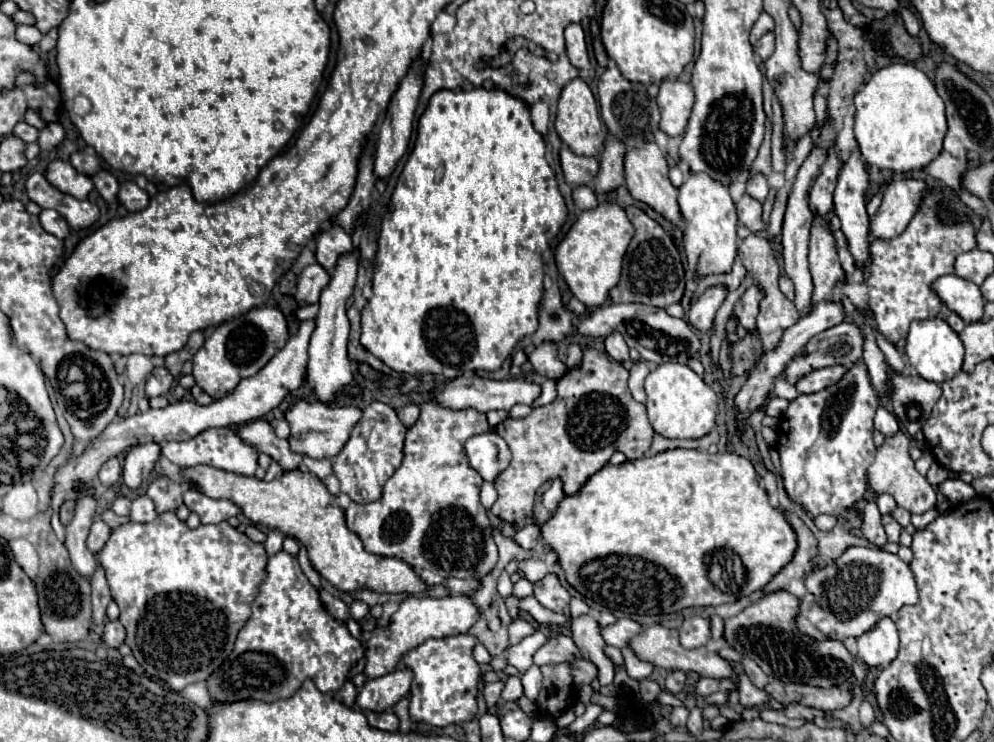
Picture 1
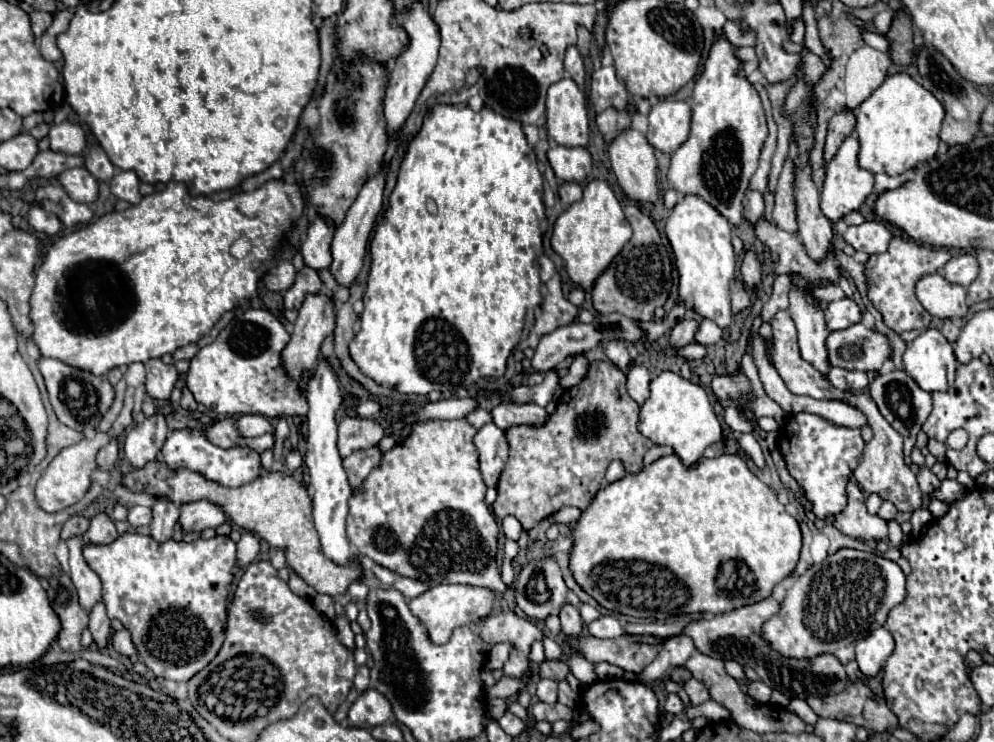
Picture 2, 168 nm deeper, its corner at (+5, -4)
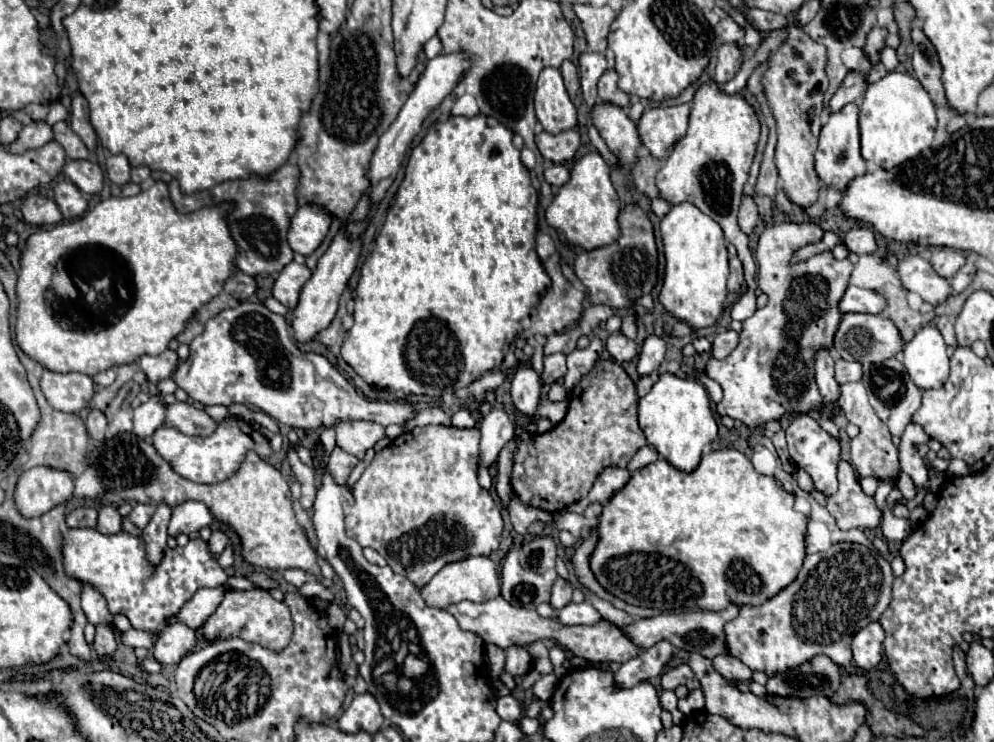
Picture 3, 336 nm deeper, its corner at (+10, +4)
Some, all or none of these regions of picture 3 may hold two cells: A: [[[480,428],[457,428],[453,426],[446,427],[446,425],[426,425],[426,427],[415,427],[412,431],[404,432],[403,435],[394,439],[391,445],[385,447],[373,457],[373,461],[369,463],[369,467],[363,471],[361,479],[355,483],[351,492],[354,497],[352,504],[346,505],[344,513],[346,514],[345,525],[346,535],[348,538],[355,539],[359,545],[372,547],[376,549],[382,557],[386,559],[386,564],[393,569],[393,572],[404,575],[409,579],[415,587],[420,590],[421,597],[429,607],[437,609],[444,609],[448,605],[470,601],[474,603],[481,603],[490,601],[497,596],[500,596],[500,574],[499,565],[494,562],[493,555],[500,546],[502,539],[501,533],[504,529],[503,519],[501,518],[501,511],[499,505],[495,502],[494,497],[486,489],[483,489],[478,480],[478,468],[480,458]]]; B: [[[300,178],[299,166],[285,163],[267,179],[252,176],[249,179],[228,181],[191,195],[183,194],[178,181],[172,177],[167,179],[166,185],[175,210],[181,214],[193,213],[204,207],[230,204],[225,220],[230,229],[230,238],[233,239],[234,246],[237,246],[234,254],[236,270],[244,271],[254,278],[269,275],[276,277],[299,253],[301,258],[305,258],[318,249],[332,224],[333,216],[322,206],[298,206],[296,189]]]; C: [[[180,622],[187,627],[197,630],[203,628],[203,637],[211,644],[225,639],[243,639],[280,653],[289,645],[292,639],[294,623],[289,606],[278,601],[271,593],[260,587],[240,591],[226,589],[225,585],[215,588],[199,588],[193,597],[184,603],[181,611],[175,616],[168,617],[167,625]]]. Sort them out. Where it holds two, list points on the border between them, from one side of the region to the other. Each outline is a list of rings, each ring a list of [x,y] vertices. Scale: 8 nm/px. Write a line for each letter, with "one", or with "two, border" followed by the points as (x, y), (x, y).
A: two, border (490, 556), (483, 554), (467, 555), (464, 558), (452, 559), (419, 589)
B: two, border (298, 206), (289, 219), (287, 231), (287, 241), (295, 256)
C: two, border (226, 589), (220, 603), (204, 620), (201, 624), (202, 626)

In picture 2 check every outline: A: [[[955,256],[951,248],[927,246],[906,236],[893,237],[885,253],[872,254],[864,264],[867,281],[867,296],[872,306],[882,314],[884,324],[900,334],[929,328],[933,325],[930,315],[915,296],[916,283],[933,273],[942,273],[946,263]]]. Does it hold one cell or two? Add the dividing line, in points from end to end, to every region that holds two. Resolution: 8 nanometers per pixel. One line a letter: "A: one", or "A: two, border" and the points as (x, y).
A: one

